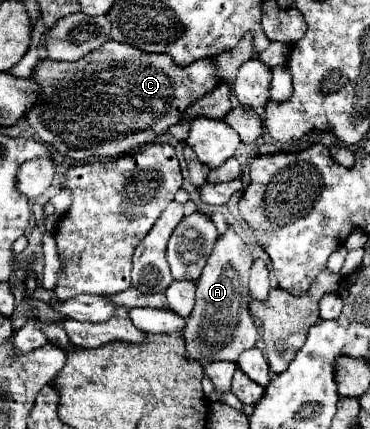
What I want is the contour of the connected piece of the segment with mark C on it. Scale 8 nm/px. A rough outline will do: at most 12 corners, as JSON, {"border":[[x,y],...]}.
{"border":[[107,41],[39,61],[27,113],[61,155],[117,159],[219,85],[211,59]]}

